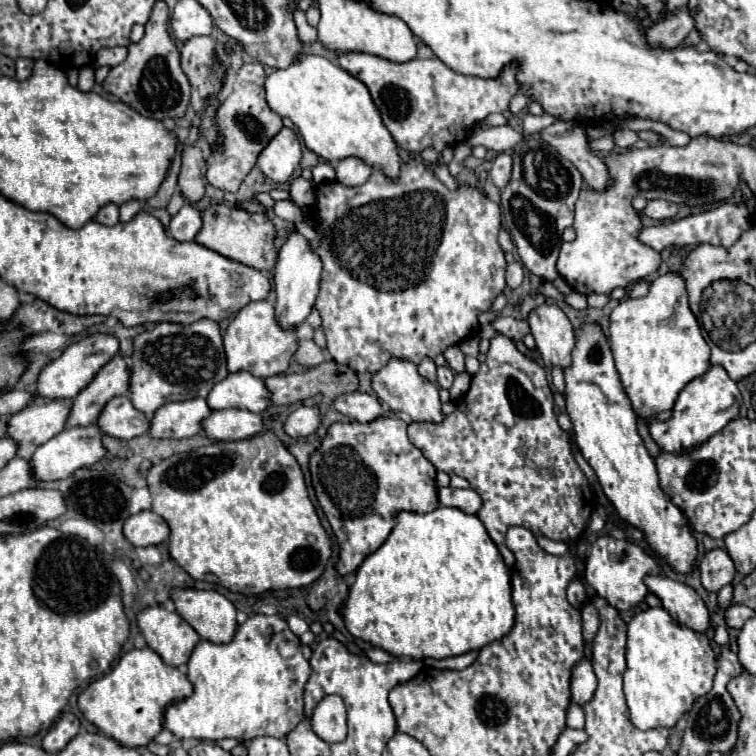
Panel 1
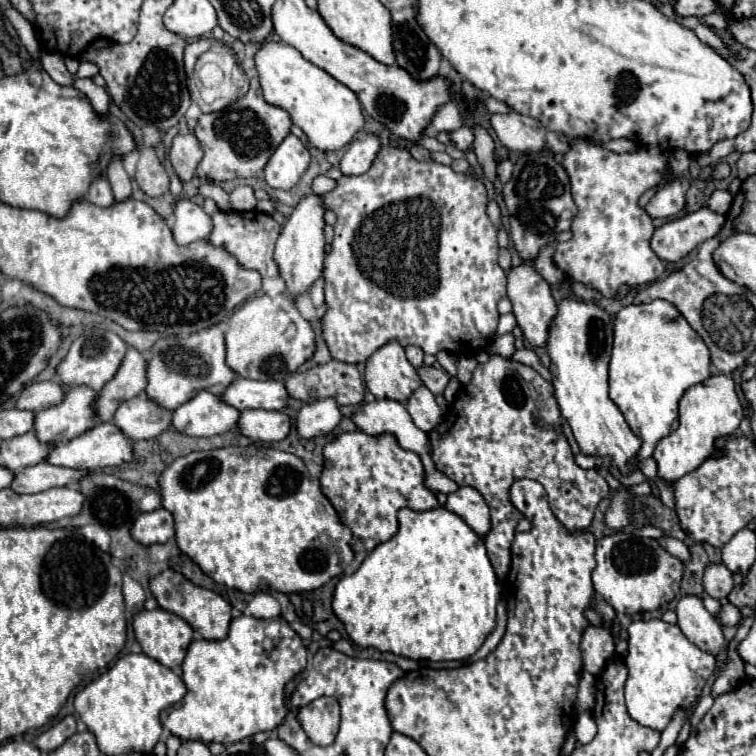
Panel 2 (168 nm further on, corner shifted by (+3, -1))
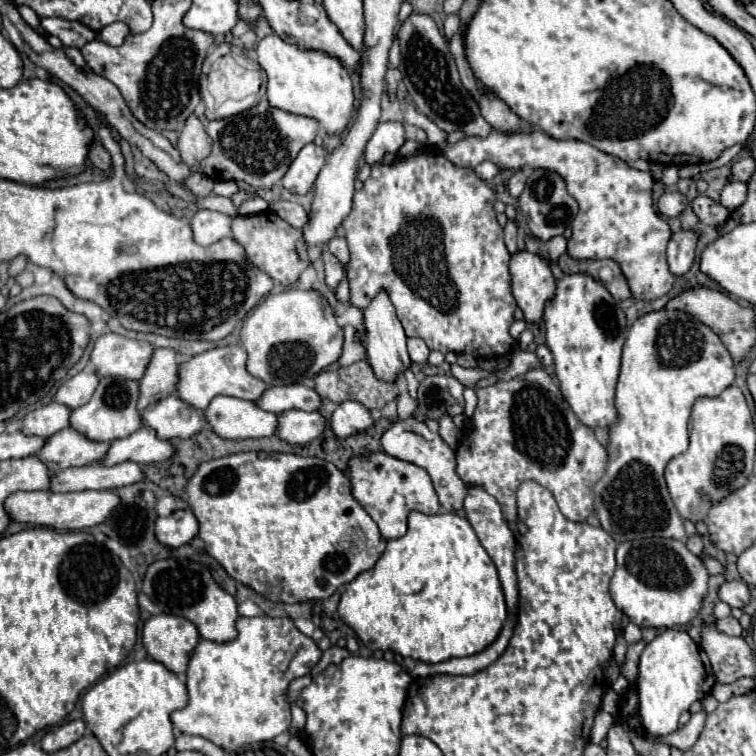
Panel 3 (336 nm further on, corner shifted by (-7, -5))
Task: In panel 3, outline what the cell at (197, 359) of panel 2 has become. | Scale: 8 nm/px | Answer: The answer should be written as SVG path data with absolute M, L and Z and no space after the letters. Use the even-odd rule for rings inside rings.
M240 345L216 347L184 361L178 377L178 397L182 397L182 401L194 405L196 409L206 409L216 395L232 395L238 399L258 401L268 387L262 379L252 377L246 371L246 351Z

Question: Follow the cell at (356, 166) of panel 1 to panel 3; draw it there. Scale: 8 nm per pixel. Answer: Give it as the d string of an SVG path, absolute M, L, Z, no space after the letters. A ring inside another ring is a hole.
M384 121L376 127L372 139L368 141L364 159L366 163L376 165L386 153L398 153L404 143L406 143L404 125L398 121Z

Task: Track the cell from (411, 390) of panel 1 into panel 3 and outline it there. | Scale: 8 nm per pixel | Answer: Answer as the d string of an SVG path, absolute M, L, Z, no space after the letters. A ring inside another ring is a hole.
M380 291L366 307L364 307L364 345L368 351L368 361L374 369L374 375L382 381L394 381L398 373L410 367L410 357L406 351L406 333L396 317L394 305L386 291Z

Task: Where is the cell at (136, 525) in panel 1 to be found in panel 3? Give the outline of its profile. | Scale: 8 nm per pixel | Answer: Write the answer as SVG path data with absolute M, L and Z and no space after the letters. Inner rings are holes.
M190 509L174 511L168 517L156 519L156 537L162 545L180 547L198 535L198 519Z

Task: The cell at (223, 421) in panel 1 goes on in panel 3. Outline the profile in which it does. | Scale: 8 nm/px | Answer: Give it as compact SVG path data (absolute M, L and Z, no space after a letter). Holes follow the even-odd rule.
M292 409L278 415L278 419L280 419L278 437L282 437L292 445L306 445L318 439L326 429L326 419L318 411L306 413L306 411Z

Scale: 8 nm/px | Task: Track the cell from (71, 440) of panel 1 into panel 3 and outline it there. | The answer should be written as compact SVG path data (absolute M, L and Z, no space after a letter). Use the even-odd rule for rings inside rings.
M142 427L130 437L116 439L106 453L104 465L116 465L122 461L142 461L142 465L166 461L174 455L174 443L170 439L160 439L154 429Z

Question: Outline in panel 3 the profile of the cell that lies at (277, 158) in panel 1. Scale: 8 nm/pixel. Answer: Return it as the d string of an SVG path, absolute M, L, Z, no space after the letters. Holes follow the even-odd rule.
M314 143L306 145L298 153L298 157L294 159L294 163L290 165L288 173L284 175L282 185L288 191L292 191L292 193L306 195L312 189L312 185L314 185L314 181L316 181L316 177L318 177L318 173L320 173L320 169L322 169L324 163L326 163L324 149L318 147L318 145L314 145Z

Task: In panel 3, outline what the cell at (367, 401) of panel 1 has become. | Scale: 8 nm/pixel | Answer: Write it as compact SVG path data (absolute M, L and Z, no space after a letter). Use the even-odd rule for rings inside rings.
M414 417L392 423L392 427L382 435L382 449L396 459L402 459L426 469L428 475L432 477L440 505L446 511L460 511L464 507L464 497L468 487L456 473L456 453L428 425L422 425L422 421L414 421Z

